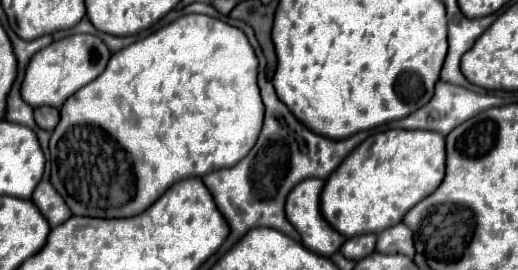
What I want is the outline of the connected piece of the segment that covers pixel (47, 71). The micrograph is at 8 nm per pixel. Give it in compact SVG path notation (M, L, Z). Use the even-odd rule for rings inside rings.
M75 34L49 44L47 48L39 50L27 66L25 80L21 86L23 100L33 108L37 106L61 108L61 104L65 104L65 100L73 96L73 92L95 80L105 70L109 56L111 52L105 46L105 42L93 34Z

